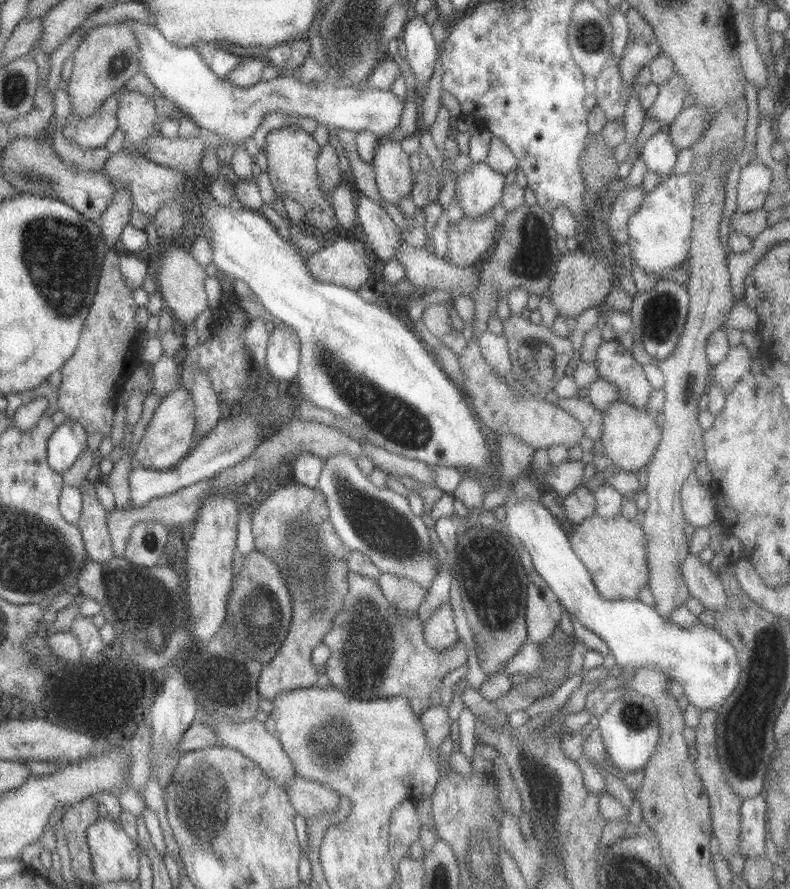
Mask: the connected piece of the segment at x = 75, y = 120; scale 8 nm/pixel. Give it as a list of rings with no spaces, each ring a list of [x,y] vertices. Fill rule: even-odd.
[[[113,93],[89,117],[77,117],[76,112],[70,112],[61,132],[63,139],[84,149],[103,147],[117,128],[117,109],[118,98]]]

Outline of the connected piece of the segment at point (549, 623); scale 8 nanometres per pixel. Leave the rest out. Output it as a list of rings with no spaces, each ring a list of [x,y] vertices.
[[[535,571],[527,576],[525,598],[526,640],[541,644],[555,630],[562,607]]]

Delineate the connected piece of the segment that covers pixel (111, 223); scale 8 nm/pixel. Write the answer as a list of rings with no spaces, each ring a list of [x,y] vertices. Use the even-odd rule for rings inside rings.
[[[124,188],[115,190],[101,216],[95,222],[99,227],[100,235],[107,250],[116,249],[117,242],[123,227],[128,224],[129,213],[132,211],[129,195]]]

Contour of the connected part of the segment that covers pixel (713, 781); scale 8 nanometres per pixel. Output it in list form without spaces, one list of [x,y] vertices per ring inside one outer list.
[[[717,708],[714,710],[703,710],[699,715],[697,726],[695,726],[695,749],[697,750],[697,758],[692,762],[694,764],[694,771],[697,778],[701,781],[706,795],[708,796],[708,805],[710,808],[710,829],[713,838],[718,842],[718,852],[728,865],[728,861],[732,856],[740,852],[738,843],[738,832],[740,831],[740,804],[742,798],[731,790],[731,787],[725,782],[721,762],[717,759],[715,752],[715,716]]]

